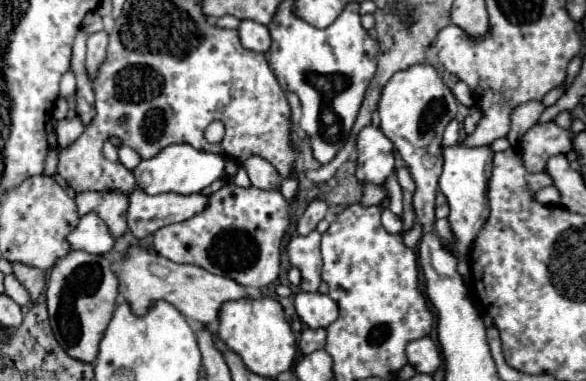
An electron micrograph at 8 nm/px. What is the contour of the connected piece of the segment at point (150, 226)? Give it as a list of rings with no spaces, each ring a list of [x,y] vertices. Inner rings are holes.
[[[134,189],[128,195],[128,201],[130,201],[130,207],[126,213],[128,229],[138,239],[152,235],[156,229],[160,229],[168,223],[186,221],[188,217],[200,213],[208,205],[208,197],[204,197],[200,193],[148,195],[142,189]]]

